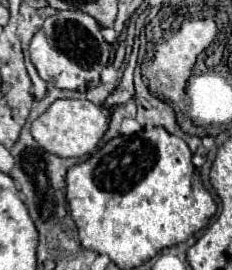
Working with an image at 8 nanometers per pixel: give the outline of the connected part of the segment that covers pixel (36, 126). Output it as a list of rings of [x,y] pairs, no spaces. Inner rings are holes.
[[[56,100],[32,122],[32,136],[50,154],[56,154],[60,158],[78,158],[98,148],[98,142],[102,140],[106,128],[108,122],[102,114],[102,108],[90,104],[90,100]]]

